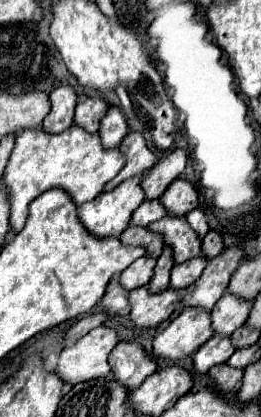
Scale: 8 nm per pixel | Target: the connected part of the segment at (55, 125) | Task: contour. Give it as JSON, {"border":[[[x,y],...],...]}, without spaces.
{"border":[[[62,85],[54,89],[54,93],[50,93],[50,101],[52,101],[52,109],[46,115],[42,127],[44,131],[50,133],[62,133],[74,123],[74,109],[78,101],[76,91],[70,85]]]}

